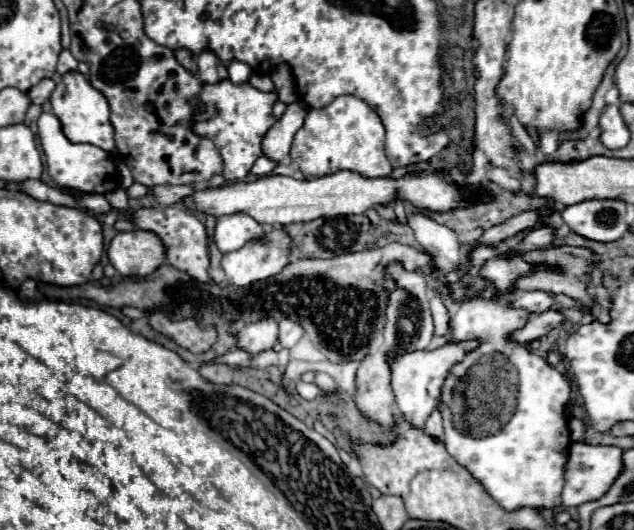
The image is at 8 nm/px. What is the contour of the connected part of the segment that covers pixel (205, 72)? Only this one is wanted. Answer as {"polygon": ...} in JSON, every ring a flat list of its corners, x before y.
{"polygon":[[208,50,198,56,196,64,198,64,198,78,204,84,216,84,216,82,222,82,228,78,226,66,216,58,216,54,212,54]]}

